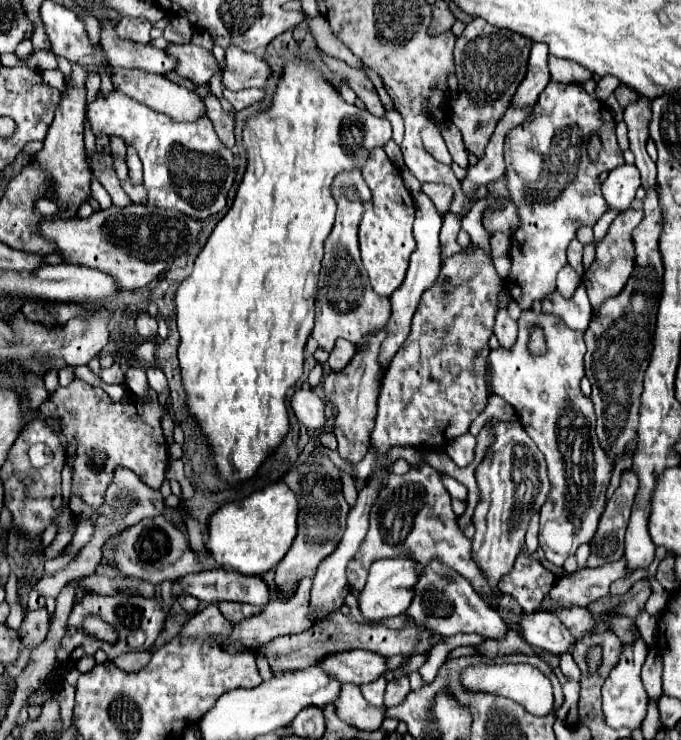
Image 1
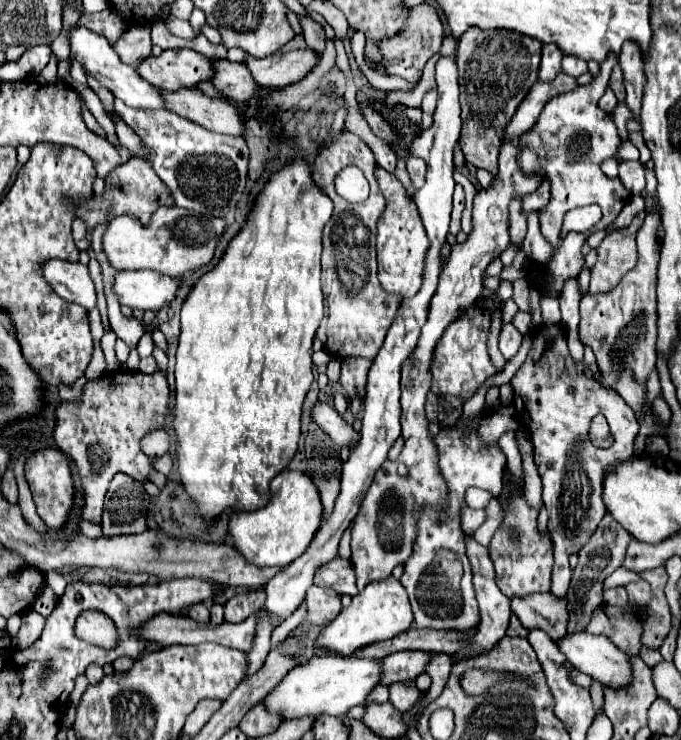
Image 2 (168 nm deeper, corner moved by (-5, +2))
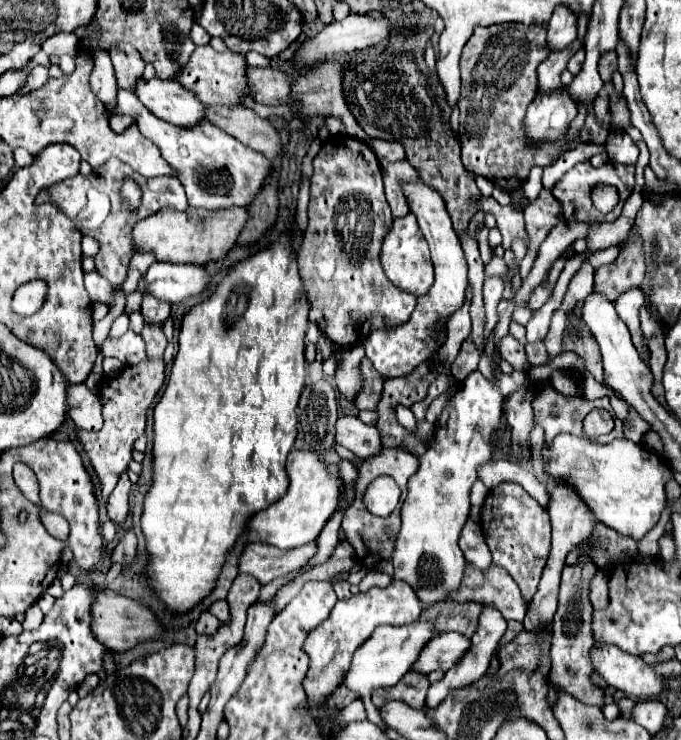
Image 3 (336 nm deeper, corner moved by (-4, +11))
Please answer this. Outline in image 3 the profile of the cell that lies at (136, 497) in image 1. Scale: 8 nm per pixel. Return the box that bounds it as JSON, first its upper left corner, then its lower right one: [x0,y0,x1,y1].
[107,477,131,525]

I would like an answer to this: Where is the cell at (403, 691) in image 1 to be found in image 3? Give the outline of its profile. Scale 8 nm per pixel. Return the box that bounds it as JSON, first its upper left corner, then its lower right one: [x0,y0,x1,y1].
[373,671,429,709]

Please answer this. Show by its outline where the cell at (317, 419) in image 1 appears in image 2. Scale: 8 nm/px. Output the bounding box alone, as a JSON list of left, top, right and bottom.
[312,402,360,448]

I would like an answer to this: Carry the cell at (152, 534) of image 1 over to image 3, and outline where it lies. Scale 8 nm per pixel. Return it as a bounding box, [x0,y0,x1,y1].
[239,543,315,585]

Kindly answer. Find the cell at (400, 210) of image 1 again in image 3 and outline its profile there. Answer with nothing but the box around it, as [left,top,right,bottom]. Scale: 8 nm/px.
[381,213,433,295]

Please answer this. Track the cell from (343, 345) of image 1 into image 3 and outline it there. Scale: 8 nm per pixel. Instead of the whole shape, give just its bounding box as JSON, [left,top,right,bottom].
[355,357,383,409]

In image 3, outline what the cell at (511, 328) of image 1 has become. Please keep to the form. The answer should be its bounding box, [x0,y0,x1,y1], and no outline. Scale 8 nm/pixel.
[499,333,529,369]

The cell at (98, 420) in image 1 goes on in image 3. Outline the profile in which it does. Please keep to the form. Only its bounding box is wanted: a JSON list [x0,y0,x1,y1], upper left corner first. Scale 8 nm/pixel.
[75,325,167,501]

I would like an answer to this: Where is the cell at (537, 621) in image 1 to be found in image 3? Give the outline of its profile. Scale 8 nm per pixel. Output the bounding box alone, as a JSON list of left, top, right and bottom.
[589,645,663,699]

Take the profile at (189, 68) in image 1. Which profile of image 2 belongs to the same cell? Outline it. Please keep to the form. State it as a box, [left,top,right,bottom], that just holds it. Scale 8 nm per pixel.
[212,60,258,104]

